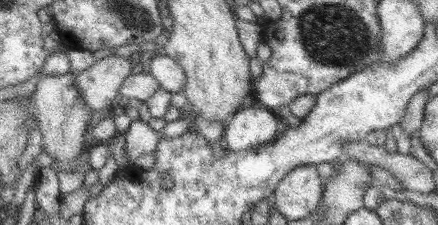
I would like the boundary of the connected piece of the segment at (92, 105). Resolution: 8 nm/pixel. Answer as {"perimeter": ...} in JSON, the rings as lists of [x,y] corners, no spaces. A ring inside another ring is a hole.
{"perimeter":[[[109,55],[95,60],[91,67],[71,75],[74,88],[91,114],[99,110],[105,111],[111,105],[119,86],[131,74],[138,58],[136,55],[127,58]]]}

